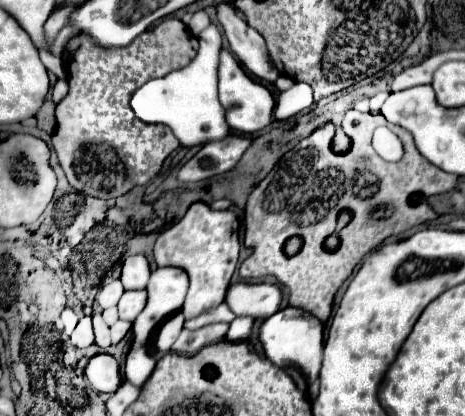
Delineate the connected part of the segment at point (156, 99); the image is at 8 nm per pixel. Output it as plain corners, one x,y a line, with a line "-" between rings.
209,26
201,32
201,50
193,62
177,74
167,74
146,82
134,92
130,106
143,122
161,122
167,124
181,146
197,146
229,136
229,126
225,122
225,110
217,100
217,68
221,52
221,32
215,26

